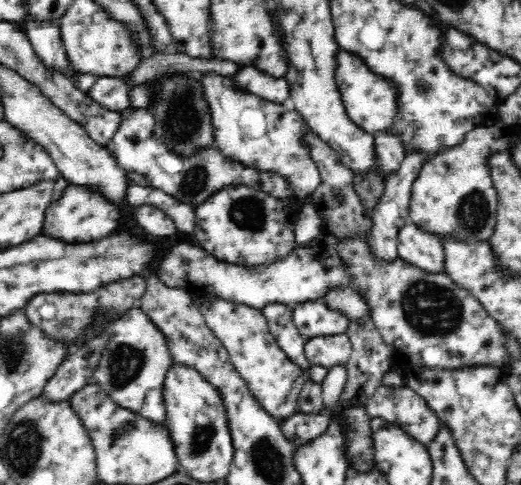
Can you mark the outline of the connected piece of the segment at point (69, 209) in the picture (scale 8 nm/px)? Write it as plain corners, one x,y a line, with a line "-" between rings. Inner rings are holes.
70,185
65,188
61,198
53,200
45,210
40,234
63,240
67,244
97,242
101,238
107,238
119,226
122,217
119,207
109,203
101,193
93,191
91,187

